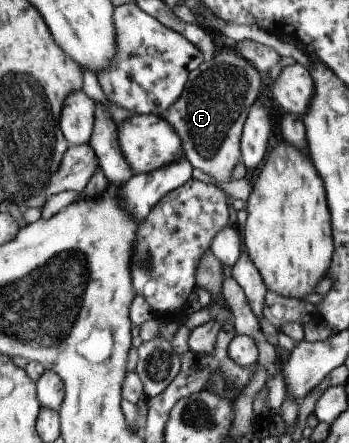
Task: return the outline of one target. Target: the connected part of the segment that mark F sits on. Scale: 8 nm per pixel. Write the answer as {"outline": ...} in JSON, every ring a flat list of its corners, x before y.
{"outline":[[221,52,189,72,184,89,161,118,172,126,182,146,182,156,215,184,232,180,232,170,241,161,240,134,249,107,258,100,258,70,241,55]]}

